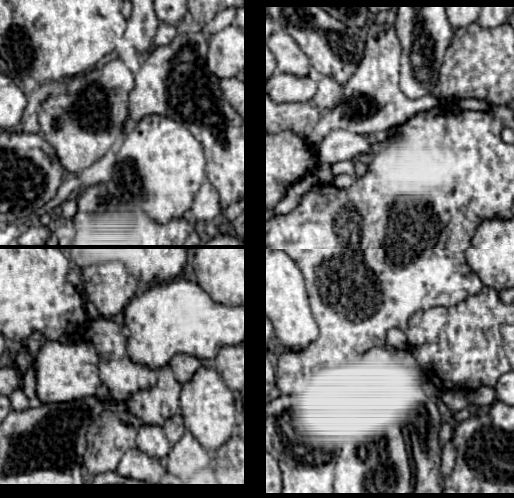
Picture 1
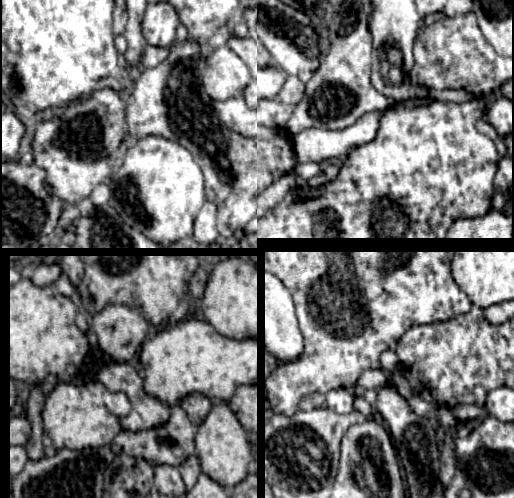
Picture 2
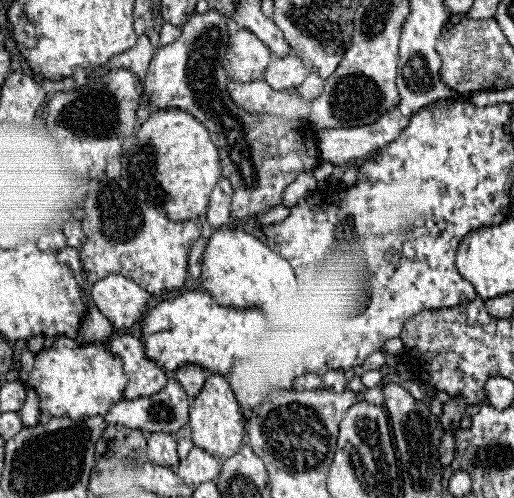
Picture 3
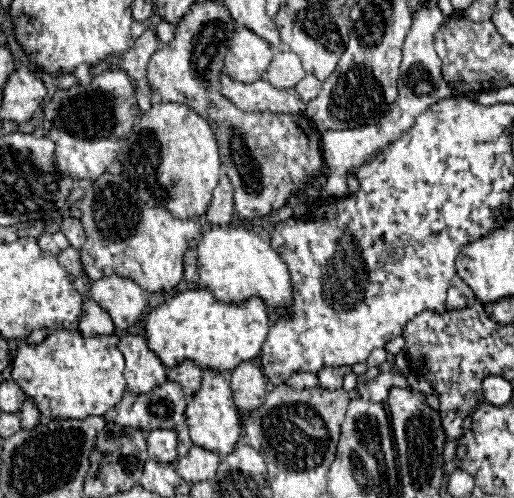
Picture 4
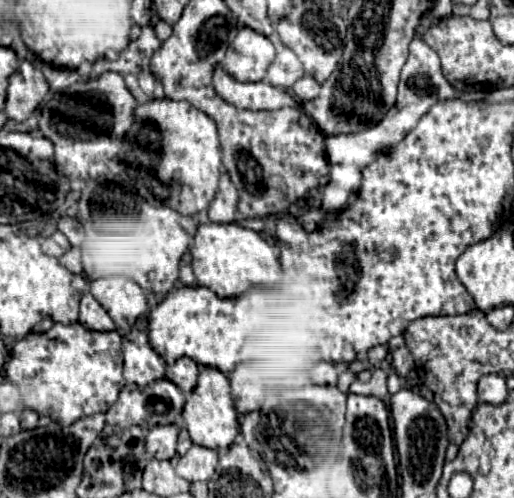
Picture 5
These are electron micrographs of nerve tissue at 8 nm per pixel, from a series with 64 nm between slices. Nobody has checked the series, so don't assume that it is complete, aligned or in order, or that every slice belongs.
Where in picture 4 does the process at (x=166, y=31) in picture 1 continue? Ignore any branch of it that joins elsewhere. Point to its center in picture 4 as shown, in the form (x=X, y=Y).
(x=166, y=32)

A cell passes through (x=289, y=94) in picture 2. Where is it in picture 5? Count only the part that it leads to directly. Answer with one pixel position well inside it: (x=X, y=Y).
(x=307, y=89)

